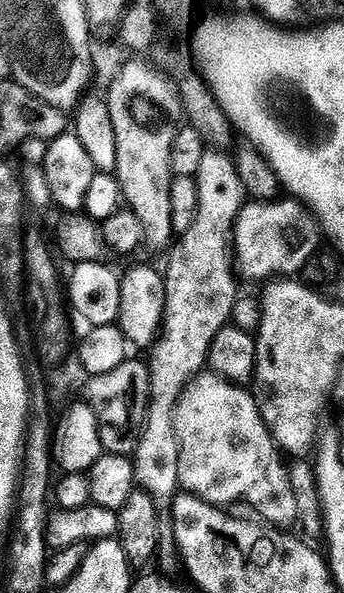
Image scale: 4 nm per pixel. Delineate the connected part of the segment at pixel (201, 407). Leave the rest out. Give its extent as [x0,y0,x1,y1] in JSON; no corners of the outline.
[176,375,299,529]

